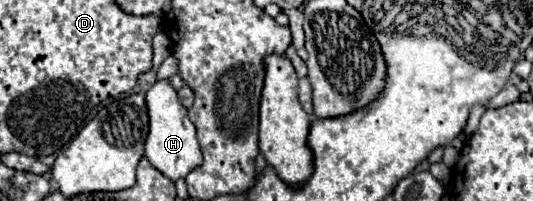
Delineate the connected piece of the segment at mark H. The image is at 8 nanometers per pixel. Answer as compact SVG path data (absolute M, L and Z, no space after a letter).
M156 81L146 93L148 115L150 115L150 133L146 139L146 159L168 179L178 181L190 171L202 165L200 145L196 141L196 127L188 119L188 111L180 105L178 93L168 85L168 81Z

